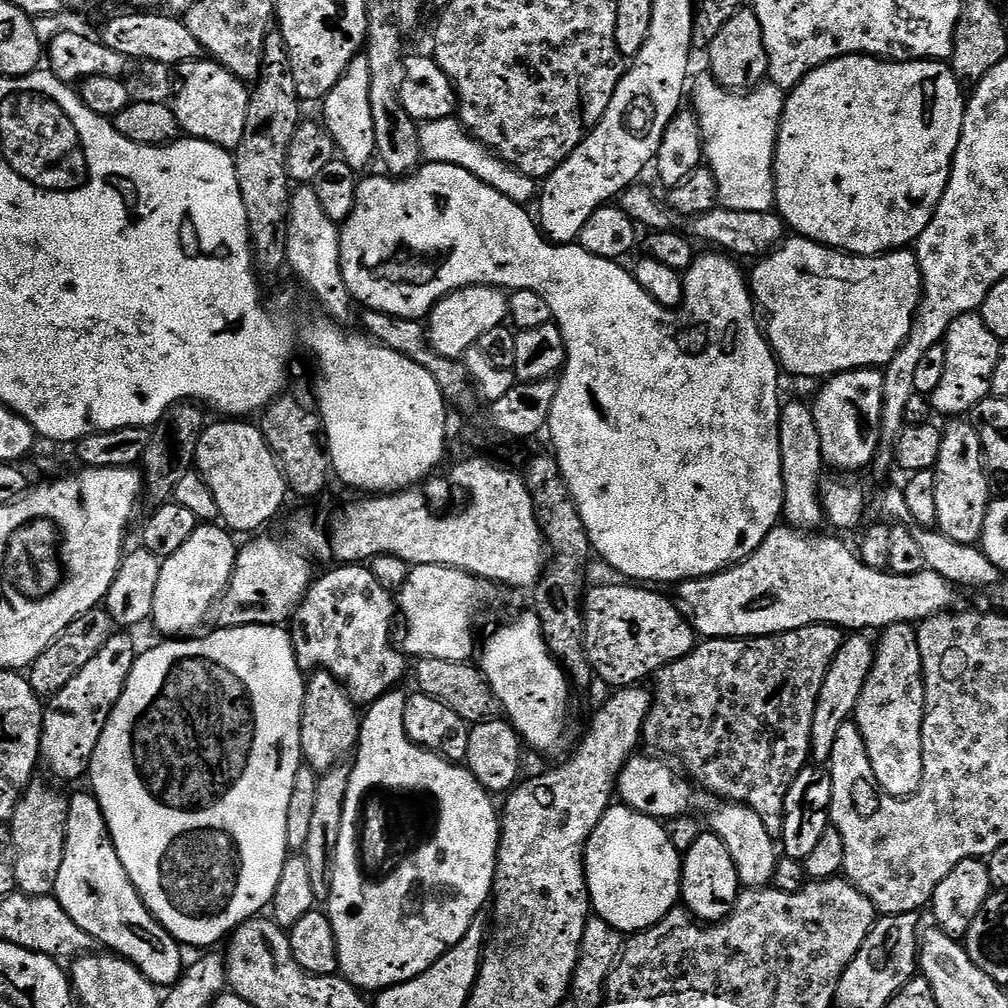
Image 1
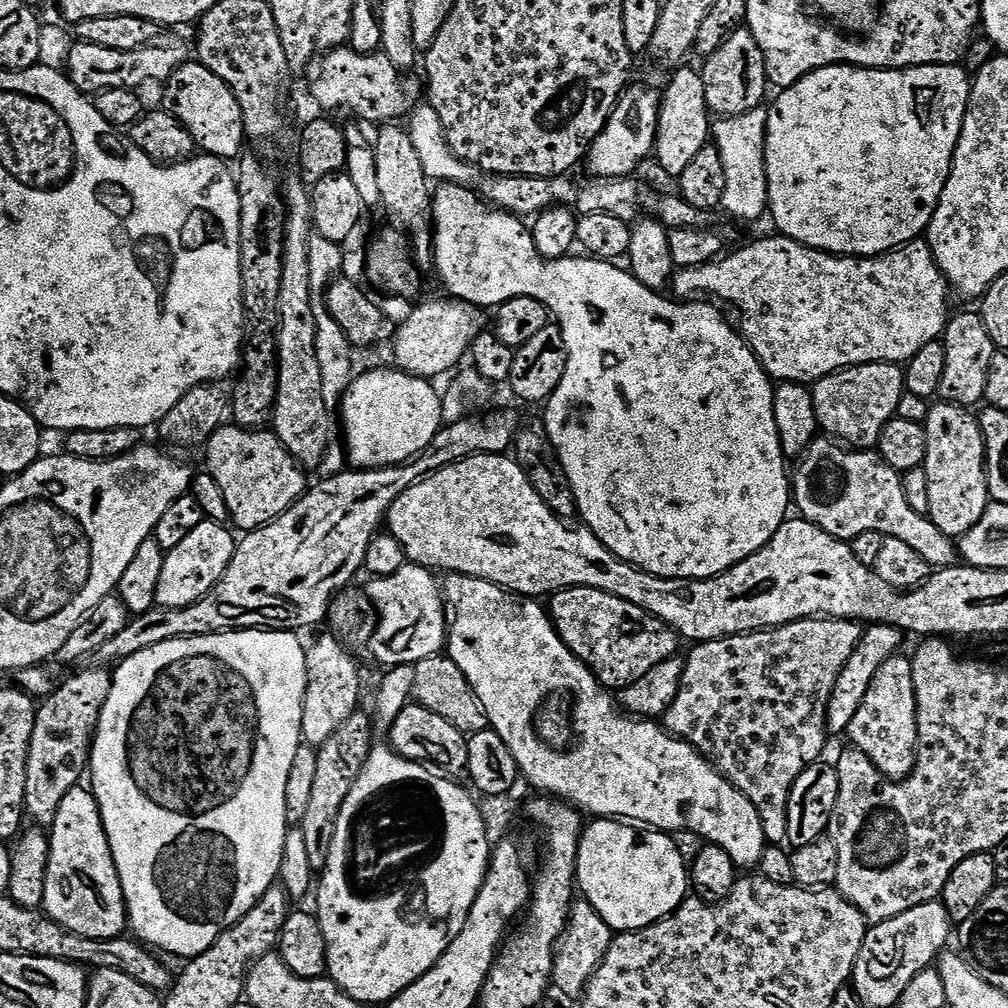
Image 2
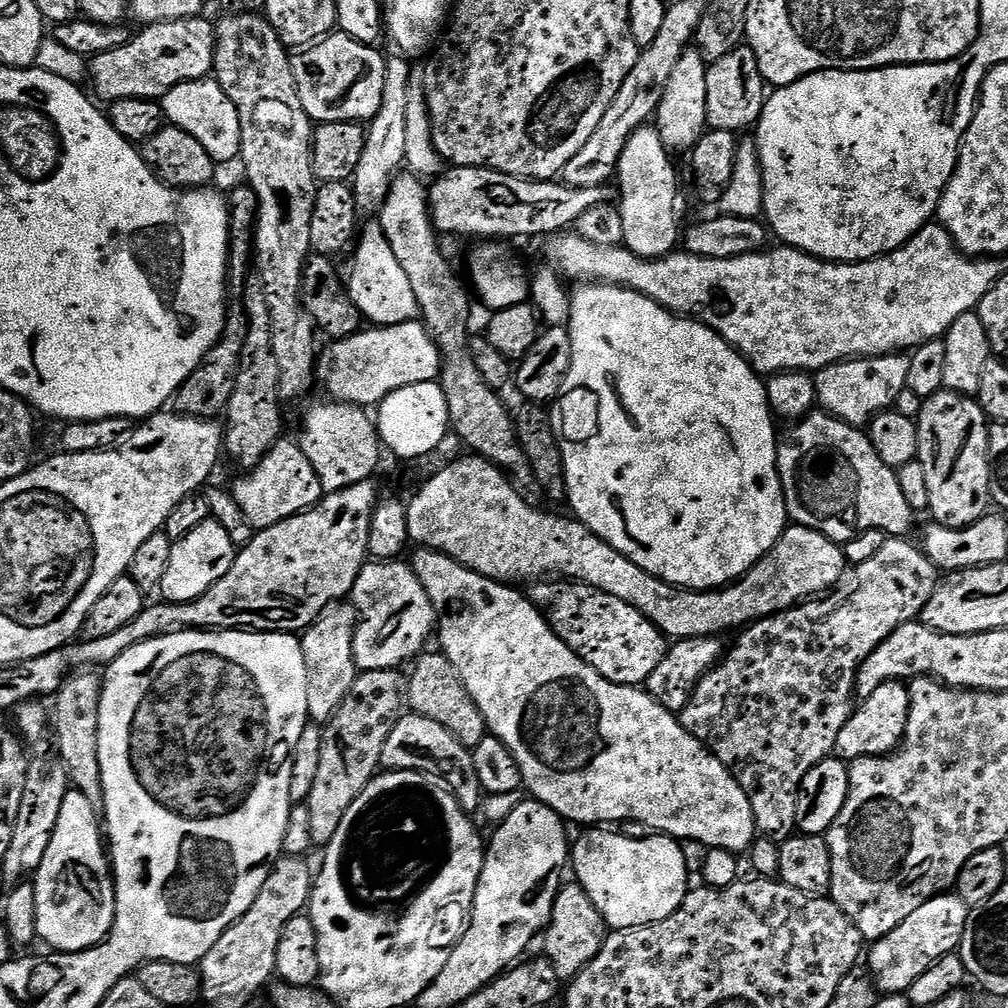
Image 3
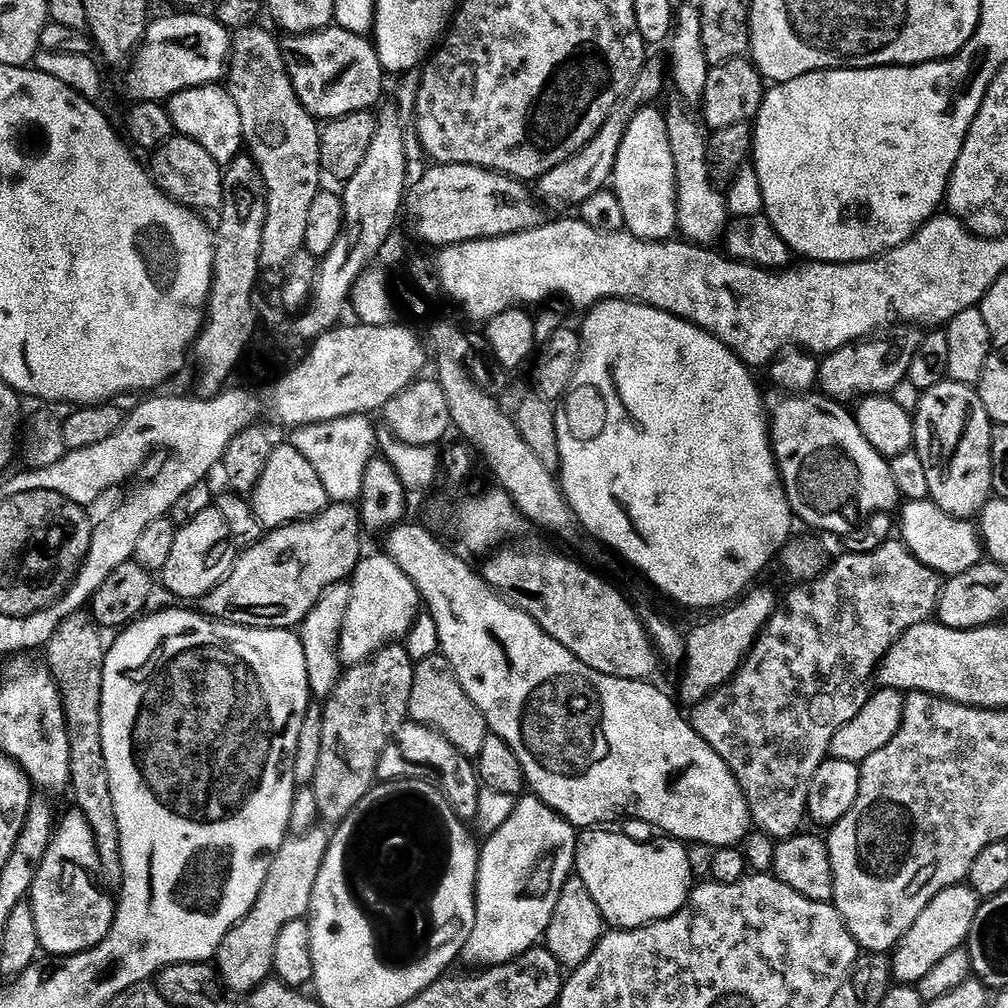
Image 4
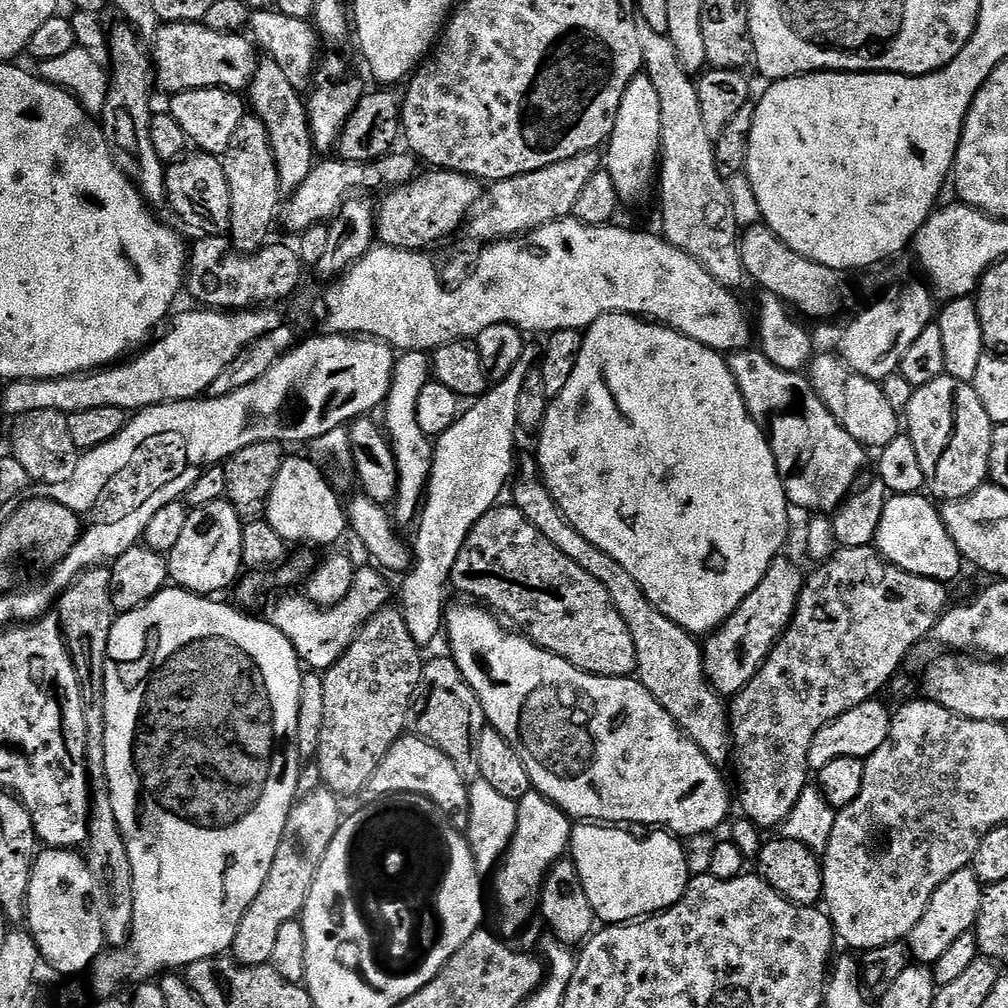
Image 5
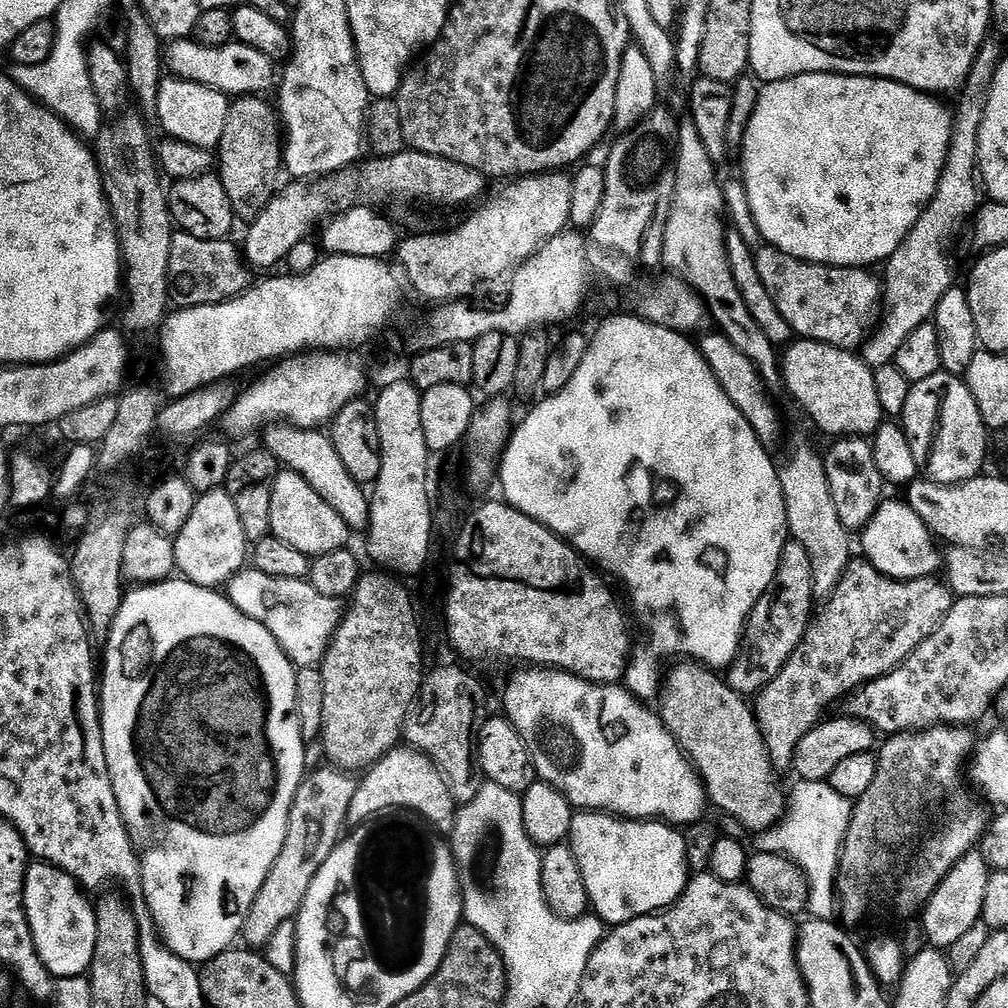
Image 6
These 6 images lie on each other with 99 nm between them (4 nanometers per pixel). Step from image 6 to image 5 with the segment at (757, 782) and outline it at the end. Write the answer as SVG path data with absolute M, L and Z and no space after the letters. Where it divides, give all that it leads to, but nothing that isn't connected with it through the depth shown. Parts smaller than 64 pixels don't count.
M528 454L524 461L519 461L515 469L514 479L510 484L510 494L512 492L511 503L524 515L570 562L575 562L577 566L582 566L590 578L602 582L606 594L610 594L610 602L614 602L614 610L622 614L622 622L630 630L630 638L634 638L634 650L636 651L636 671L635 675L640 681L640 685L674 718L676 725L691 738L699 748L710 758L713 764L724 766L729 763L732 754L732 725L728 722L729 705L725 697L719 696L710 686L710 682L704 673L704 654L697 637L691 632L682 630L666 614L659 612L646 598L646 594L630 578L630 573L610 558L594 542L586 542L578 530L562 514L562 510L554 502L550 490L544 485L544 480L540 476L540 466L536 462L535 455Z

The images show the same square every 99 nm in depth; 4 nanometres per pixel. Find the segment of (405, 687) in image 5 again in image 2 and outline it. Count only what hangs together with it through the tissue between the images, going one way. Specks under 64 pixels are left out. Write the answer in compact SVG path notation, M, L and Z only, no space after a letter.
M357 710L346 718L346 722L325 744L319 745L316 757L318 770L314 777L310 803L306 809L306 818L302 818L299 827L306 836L307 857L314 870L322 870L330 858L330 846L334 842L334 830L338 830L338 814L346 802L346 794L354 786L370 750L374 746L372 740L374 720L364 710Z

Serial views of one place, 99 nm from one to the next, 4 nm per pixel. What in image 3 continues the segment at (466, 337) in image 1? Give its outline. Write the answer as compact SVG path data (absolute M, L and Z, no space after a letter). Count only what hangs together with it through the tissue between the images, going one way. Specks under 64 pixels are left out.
M411 320L389 328L368 326L350 337L337 339L328 356L328 392L333 401L353 406L379 405L391 392L402 386L414 386L418 382L433 382L440 375L440 351L423 323Z

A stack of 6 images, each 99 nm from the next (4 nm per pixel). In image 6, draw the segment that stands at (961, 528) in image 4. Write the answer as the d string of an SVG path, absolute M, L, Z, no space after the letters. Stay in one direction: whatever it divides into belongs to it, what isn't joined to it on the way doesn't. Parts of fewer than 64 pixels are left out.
M892 498L885 499L858 540L859 547L860 544L864 547L863 559L895 580L926 580L935 577L942 568L942 552L936 549L935 543L937 541L926 522L914 514L911 506L903 499Z

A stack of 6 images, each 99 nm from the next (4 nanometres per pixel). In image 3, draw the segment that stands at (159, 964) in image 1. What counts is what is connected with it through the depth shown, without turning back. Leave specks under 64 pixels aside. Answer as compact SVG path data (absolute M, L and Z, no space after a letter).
M69 790L62 798L62 810L58 814L58 826L50 838L46 858L34 873L36 885L36 935L45 940L57 953L84 952L95 944L101 944L112 929L116 917L116 885L110 867L110 856L106 851L106 840L102 835L102 820L97 805L86 798L86 794Z

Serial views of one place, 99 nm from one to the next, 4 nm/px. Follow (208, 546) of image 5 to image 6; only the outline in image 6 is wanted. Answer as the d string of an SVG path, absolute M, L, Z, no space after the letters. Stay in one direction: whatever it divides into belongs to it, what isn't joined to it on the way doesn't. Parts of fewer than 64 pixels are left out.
M224 488L197 495L194 514L175 536L176 572L183 579L203 588L219 589L227 585L245 567L250 556L250 542L242 530L242 521L234 506L234 498Z

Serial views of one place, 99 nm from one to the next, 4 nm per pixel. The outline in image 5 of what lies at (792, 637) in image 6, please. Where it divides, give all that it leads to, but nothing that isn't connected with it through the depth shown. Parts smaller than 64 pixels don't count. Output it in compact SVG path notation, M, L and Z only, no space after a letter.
M787 554L775 556L762 582L754 586L742 606L738 606L738 610L730 614L726 623L703 641L704 673L719 696L731 698L738 695L750 682L750 678L754 678L758 670L762 670L766 658L792 621L805 579L805 573L800 573L799 566Z

